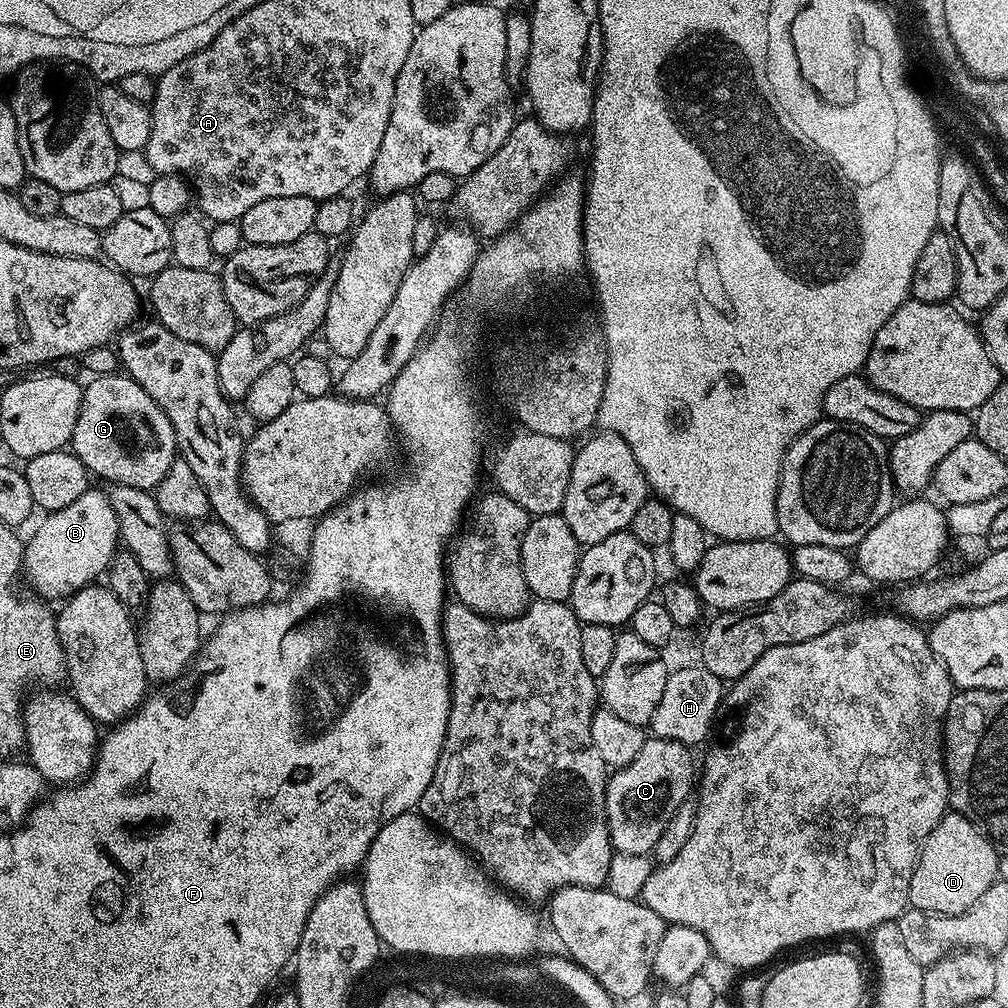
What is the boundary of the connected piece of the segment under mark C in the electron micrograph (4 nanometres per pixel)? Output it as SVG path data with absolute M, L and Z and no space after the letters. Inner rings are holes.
M648 738L634 762L609 775L604 812L608 815L608 833L617 853L638 856L651 853L658 838L662 838L662 830L666 830L666 822L693 795L698 768L692 765L688 752L691 751L687 744Z

